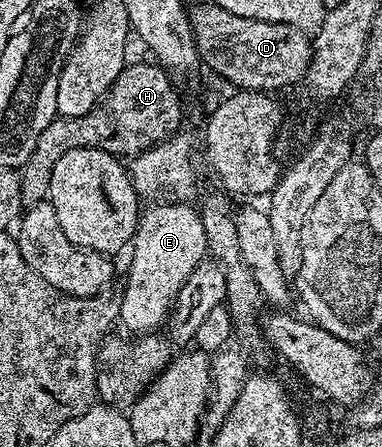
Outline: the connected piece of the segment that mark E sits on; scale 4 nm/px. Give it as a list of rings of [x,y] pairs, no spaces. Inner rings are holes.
[[[162,201],[151,211],[141,212],[138,228],[134,231],[132,246],[129,248],[130,272],[126,275],[126,288],[122,291],[122,299],[118,303],[118,319],[130,331],[138,333],[154,333],[158,326],[167,322],[174,306],[174,298],[180,293],[182,286],[192,277],[192,269],[207,258],[204,225],[201,224],[199,212],[186,201]]]

